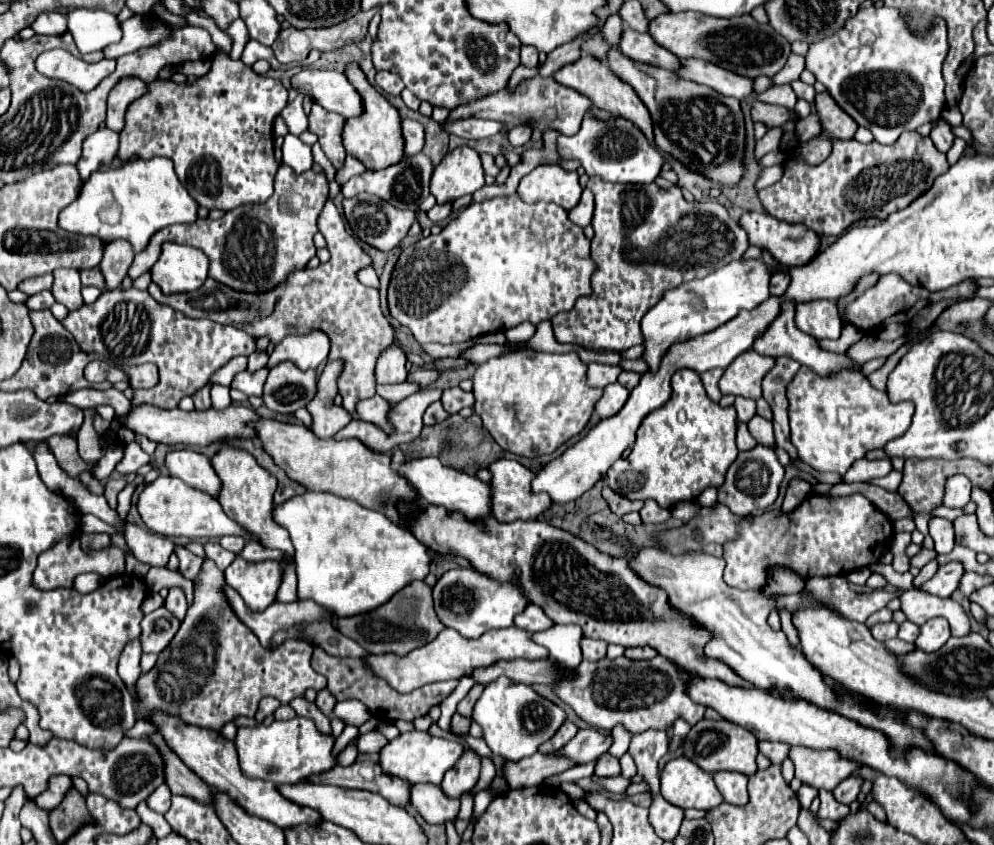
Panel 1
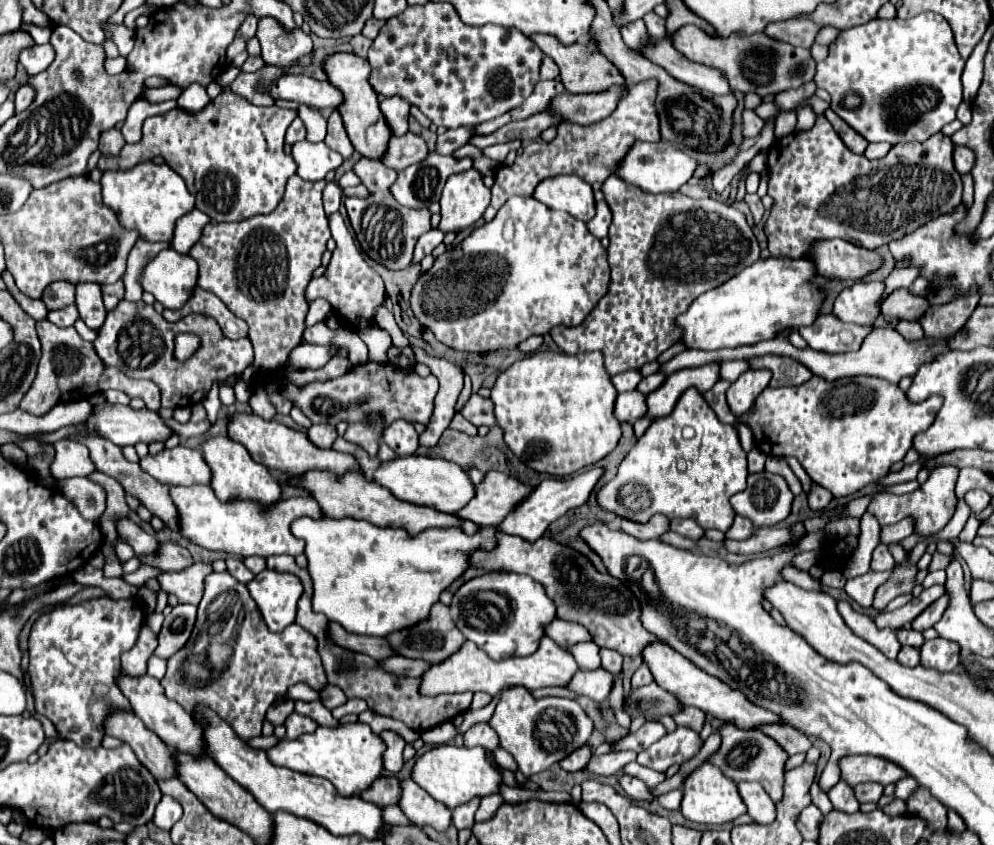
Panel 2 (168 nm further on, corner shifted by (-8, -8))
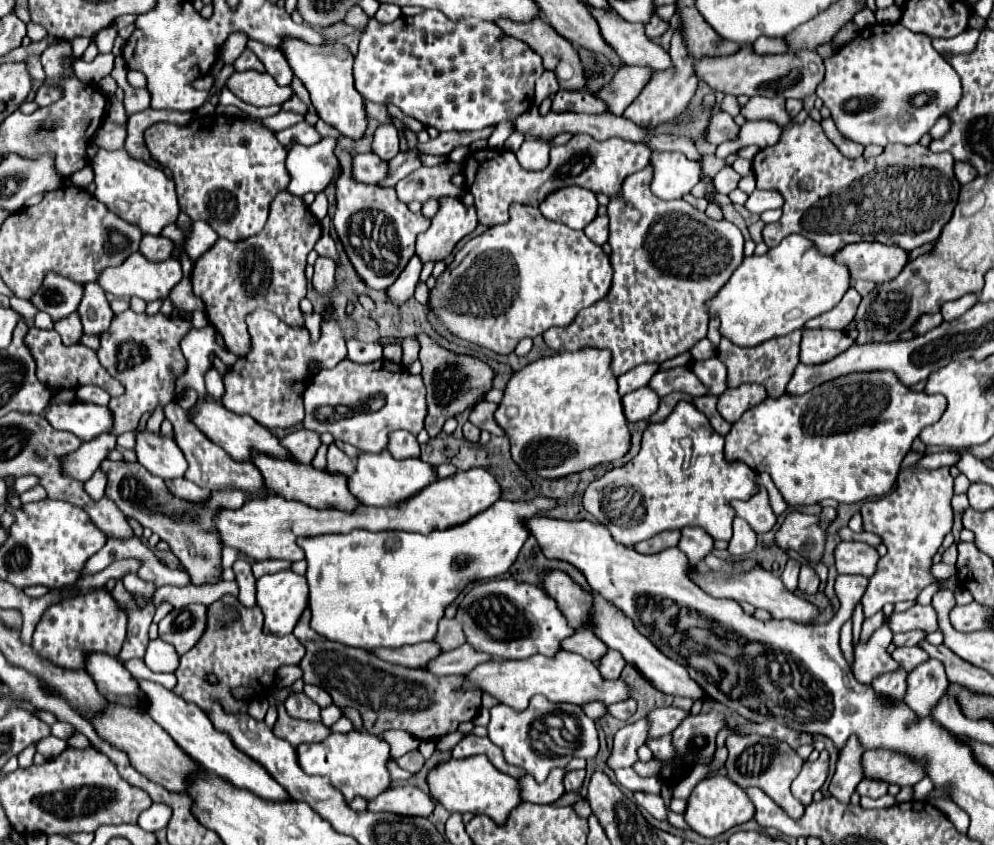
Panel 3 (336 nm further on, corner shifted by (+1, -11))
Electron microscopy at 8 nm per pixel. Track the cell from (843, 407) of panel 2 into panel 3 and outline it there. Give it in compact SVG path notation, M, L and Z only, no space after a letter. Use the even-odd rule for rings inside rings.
M854 373L822 383L804 395L784 393L776 399L766 397L732 423L724 453L726 459L740 459L756 473L770 473L788 505L812 505L820 499L856 503L892 489L898 467L910 451L912 441L924 427L936 423L944 409L946 399L942 395L914 393L902 385L894 373Z

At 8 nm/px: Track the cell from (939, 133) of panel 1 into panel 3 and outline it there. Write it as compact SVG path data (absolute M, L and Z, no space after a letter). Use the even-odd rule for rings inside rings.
M956 161L954 163L954 173L956 173L956 179L964 185L964 183L968 183L968 181L972 181L978 173L976 173L976 169L970 165L970 163L964 163L964 161Z

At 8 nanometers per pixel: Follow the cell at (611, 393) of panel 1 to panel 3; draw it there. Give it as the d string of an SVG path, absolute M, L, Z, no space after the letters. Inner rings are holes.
M648 387L644 389L636 389L632 393L626 393L622 397L622 407L624 407L624 415L628 421L642 421L648 419L650 415L656 413L660 399L656 397L656 393Z

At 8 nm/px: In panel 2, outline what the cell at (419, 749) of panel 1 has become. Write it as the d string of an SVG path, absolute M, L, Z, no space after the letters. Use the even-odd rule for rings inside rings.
M441 744L425 752L413 768L413 780L423 790L427 790L435 800L449 806L449 810L469 802L471 798L485 798L491 794L499 794L503 784L501 770L487 758L487 750L465 748L465 746L459 748L453 744Z

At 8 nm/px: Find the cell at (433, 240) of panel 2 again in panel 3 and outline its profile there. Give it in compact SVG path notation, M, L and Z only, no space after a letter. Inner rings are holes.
M412 257L410 263L406 265L406 269L400 273L400 277L394 281L394 285L390 285L388 289L388 297L394 303L404 303L408 297L414 295L414 287L420 279L420 271L422 271L422 259L420 257Z

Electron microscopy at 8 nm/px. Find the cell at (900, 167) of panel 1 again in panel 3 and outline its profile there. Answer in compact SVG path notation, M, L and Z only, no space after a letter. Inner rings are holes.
M752 97L744 107L742 115L748 121L754 121L754 113L762 113L760 119L772 119L784 127L782 137L776 145L758 151L754 157L754 177L758 189L774 189L784 197L782 217L776 223L768 223L762 231L764 243L768 249L776 247L784 237L798 233L806 237L822 255L832 255L834 251L842 249L846 243L858 241L876 241L882 245L898 245L904 251L912 251L928 241L938 239L942 227L950 221L952 211L958 201L960 183L954 177L952 165L954 157L950 153L932 153L926 145L886 145L878 157L872 159L846 159L842 153L830 143L824 135L820 123L814 119L806 119L800 125L794 125L784 111L782 97Z

